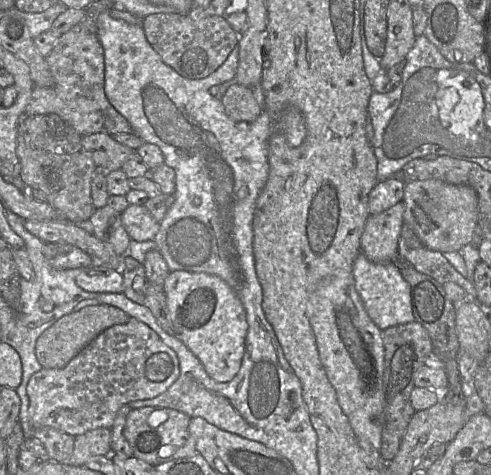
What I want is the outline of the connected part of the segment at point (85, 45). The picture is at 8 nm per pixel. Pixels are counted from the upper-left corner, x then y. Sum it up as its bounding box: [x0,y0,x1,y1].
[25,22,133,136]

